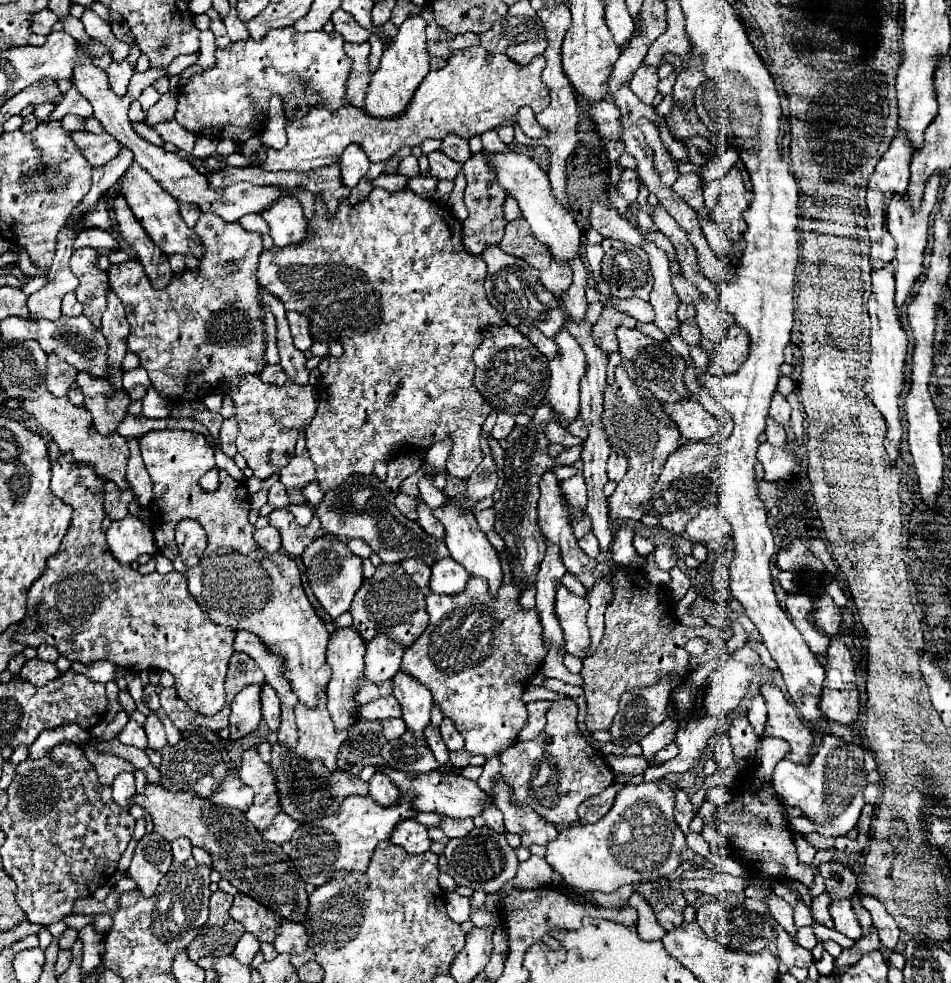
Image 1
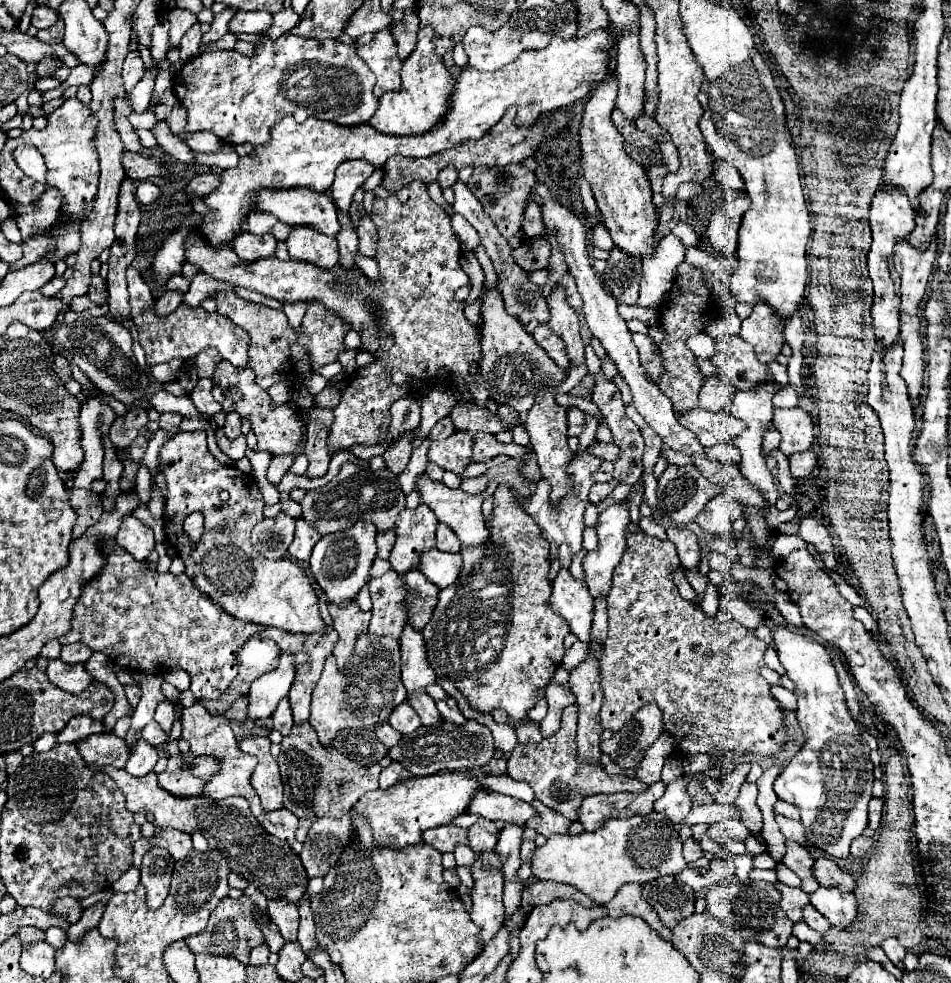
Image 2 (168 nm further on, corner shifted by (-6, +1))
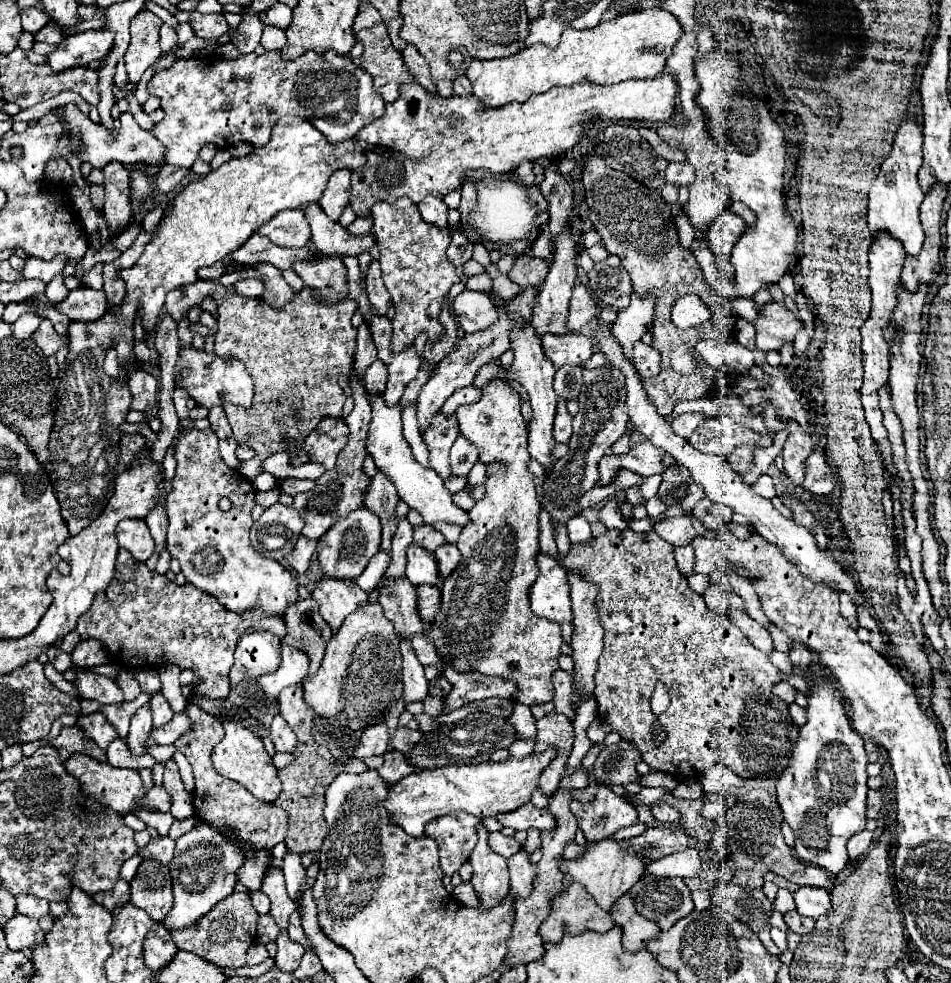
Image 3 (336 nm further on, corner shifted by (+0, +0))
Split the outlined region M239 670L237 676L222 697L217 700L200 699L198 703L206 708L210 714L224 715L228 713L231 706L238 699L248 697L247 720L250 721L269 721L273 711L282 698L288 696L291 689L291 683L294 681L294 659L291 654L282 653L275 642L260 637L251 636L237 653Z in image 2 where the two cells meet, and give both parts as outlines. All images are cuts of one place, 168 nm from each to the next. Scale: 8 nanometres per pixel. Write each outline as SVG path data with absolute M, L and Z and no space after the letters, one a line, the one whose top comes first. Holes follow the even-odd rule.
M259 635L251 636L239 648L237 676L222 697L217 700L200 699L198 703L215 716L228 713L235 701L248 695L252 682L277 668L281 654L281 649L272 640Z
M282 653L275 670L252 682L247 695L247 720L269 721L277 703L288 696L294 675L294 659L291 654Z

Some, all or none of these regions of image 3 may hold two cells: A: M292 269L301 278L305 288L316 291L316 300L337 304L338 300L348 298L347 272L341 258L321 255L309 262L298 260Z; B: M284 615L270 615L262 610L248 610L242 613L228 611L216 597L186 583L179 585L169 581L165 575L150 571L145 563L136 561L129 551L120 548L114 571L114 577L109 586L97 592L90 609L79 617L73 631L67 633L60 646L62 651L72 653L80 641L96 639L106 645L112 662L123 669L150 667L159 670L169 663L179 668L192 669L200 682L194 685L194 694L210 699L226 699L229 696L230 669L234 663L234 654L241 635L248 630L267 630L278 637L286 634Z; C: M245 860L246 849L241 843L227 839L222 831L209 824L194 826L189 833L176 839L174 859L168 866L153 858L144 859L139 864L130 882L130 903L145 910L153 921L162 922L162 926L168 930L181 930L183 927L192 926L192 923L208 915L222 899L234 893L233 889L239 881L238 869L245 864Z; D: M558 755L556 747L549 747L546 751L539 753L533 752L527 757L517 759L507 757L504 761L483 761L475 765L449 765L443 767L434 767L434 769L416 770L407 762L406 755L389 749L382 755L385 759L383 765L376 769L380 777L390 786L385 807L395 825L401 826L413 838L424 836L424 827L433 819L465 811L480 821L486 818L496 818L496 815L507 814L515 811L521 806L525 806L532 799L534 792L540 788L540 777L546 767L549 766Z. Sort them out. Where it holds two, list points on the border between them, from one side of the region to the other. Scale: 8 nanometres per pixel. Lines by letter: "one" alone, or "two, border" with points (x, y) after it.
A: one
B: one
C: two, border (168, 866), (173, 902), (162, 921)
D: two, border (416, 771), (402, 778), (389, 785)

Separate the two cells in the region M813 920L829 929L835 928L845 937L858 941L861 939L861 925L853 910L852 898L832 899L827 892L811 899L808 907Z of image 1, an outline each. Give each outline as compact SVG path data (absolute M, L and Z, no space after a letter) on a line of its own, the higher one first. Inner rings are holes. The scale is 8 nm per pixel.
M827 892L822 893L811 899L811 906L808 909L814 921L832 929L834 928L834 923L829 913L830 900L832 900L832 897Z
M852 898L830 900L829 913L833 919L834 928L845 937L858 941L861 939L861 925L853 910Z

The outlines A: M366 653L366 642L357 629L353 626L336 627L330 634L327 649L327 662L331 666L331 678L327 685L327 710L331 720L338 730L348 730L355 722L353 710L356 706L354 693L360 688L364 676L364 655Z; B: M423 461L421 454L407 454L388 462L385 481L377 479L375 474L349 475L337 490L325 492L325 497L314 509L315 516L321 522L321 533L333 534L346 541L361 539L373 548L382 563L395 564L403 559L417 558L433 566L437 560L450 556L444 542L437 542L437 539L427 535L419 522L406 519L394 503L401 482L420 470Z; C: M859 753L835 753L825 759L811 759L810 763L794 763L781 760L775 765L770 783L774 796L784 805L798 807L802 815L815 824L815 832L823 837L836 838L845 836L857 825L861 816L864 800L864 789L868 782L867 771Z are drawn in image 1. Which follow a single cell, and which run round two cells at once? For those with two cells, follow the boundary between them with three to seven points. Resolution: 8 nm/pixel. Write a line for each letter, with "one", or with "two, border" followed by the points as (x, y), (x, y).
A: one
B: one
C: one

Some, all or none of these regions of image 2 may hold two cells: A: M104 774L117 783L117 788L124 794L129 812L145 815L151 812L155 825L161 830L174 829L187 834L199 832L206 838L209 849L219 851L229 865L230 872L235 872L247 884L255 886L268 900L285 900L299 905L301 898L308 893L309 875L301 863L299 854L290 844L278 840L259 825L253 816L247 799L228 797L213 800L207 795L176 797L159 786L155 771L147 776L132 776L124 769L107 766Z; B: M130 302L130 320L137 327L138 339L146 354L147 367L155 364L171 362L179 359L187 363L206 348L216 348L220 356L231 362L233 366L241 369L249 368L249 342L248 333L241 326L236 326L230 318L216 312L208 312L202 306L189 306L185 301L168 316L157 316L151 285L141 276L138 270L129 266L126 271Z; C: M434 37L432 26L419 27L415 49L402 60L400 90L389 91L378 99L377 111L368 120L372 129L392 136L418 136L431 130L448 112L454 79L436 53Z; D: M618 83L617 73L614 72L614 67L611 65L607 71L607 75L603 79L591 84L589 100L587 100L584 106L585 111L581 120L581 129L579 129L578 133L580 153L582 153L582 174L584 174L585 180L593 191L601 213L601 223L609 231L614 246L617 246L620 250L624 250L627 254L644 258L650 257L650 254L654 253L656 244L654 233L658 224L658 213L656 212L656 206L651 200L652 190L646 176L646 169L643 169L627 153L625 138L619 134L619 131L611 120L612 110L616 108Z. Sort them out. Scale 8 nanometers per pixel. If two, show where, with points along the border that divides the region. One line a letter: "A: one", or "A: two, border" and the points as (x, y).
A: one
B: one
C: one
D: one

